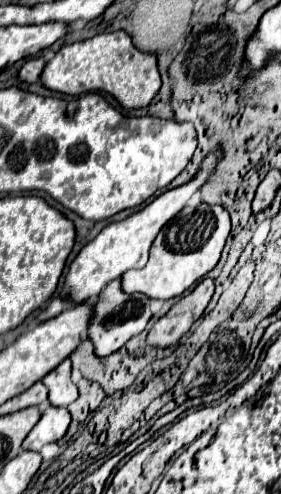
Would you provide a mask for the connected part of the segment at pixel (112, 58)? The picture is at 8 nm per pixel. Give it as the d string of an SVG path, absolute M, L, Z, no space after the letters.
M125 30L99 34L83 42L63 46L53 60L47 62L41 82L55 92L79 96L85 92L107 92L115 96L123 108L143 108L161 90L161 74L157 56L135 48L131 36Z

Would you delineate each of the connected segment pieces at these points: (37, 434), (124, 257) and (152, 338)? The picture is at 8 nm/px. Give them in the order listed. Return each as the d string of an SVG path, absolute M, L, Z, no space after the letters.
M49 406L49 408L41 410L41 420L27 434L27 438L23 442L23 448L39 452L45 444L59 442L65 436L69 424L71 424L71 414L69 414L67 408Z
M219 144L215 150L211 150L197 174L173 188L173 190L167 190L163 194L159 194L153 202L149 202L145 208L129 214L125 220L121 222L113 222L109 226L105 226L101 230L101 234L91 240L87 246L81 248L81 252L77 254L77 258L71 262L71 268L69 268L69 274L67 274L67 280L65 280L65 286L63 286L63 296L71 296L73 304L79 304L79 302L85 302L85 300L91 300L91 298L97 298L99 292L115 278L121 278L123 272L127 272L129 268L143 268L147 264L147 258L149 258L149 248L153 246L153 240L157 238L157 234L161 232L161 228L179 214L179 210L183 210L183 206L187 204L187 200L199 192L203 188L203 184L215 174L215 168L219 164L219 160L223 158L223 146Z
M203 278L193 292L189 292L187 296L183 296L147 334L147 344L157 346L157 348L169 348L173 344L177 344L187 330L191 328L191 324L195 322L195 318L199 318L203 314L203 310L207 308L211 296L215 290L215 282L213 278Z

